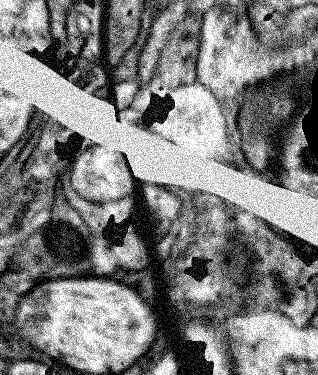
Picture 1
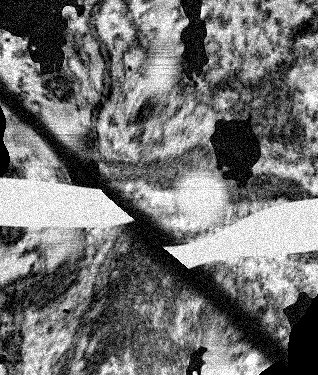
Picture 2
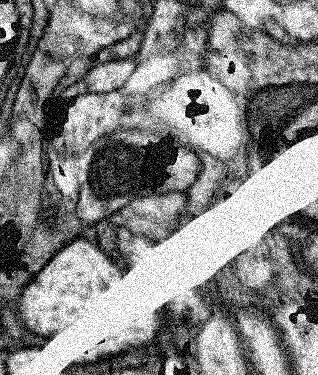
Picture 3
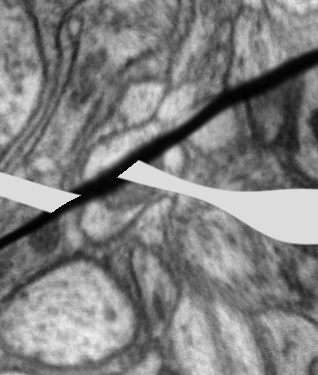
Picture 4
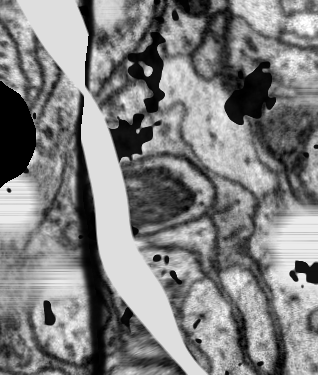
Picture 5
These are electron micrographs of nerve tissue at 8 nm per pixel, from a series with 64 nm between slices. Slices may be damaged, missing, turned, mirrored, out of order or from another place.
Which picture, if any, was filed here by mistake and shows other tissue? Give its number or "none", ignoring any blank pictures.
2

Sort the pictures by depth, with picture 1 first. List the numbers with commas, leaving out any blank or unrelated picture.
1, 4, 3, 5

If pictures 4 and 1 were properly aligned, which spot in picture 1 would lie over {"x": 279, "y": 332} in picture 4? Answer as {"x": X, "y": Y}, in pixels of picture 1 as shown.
{"x": 251, "y": 329}

